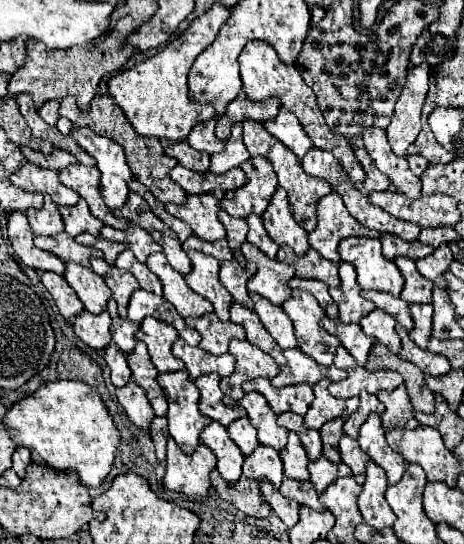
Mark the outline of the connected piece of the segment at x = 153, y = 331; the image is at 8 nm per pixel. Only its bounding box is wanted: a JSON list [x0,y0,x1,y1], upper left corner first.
[136,316,184,374]

